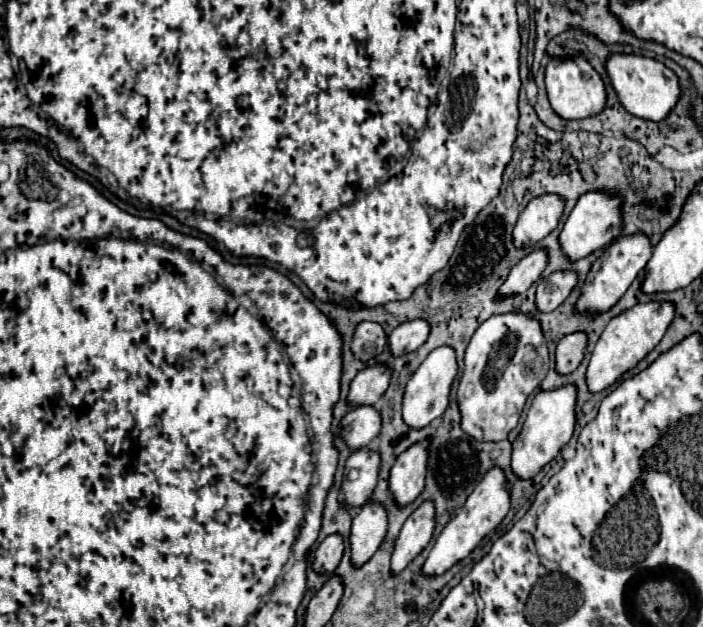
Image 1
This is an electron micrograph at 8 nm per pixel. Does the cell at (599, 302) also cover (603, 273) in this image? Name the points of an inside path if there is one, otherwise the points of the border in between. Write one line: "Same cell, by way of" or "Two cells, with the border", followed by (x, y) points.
Same cell, by way of (597, 284)

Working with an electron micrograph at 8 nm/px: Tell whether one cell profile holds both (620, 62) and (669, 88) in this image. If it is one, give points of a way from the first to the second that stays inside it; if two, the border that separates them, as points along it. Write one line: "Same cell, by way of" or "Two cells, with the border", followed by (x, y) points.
Same cell, by way of (657, 84)

